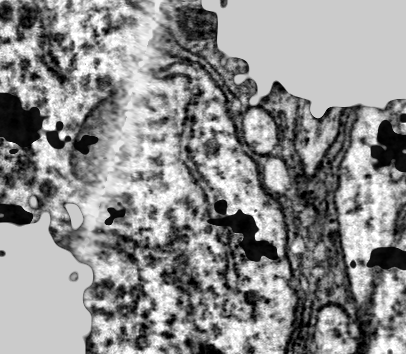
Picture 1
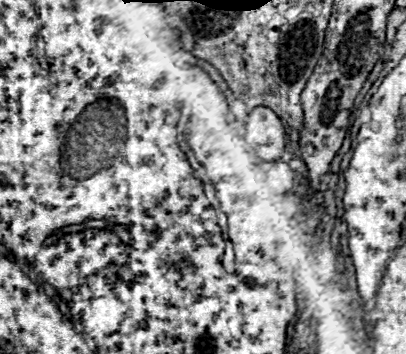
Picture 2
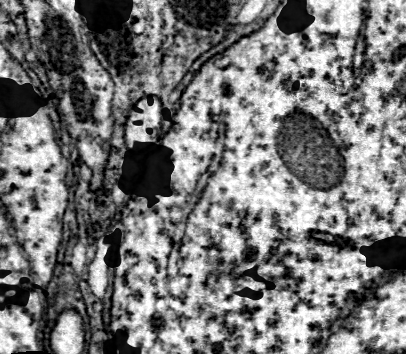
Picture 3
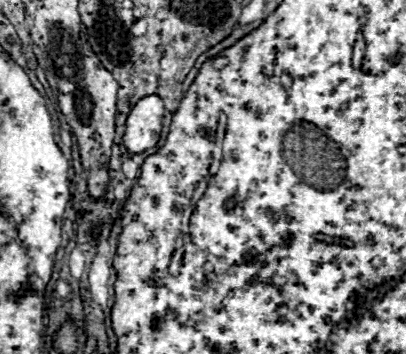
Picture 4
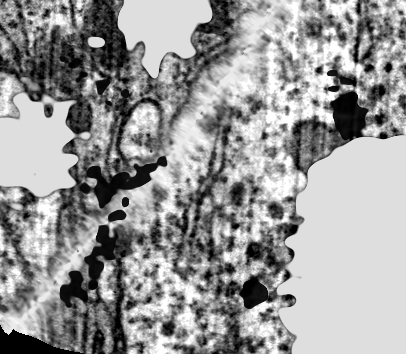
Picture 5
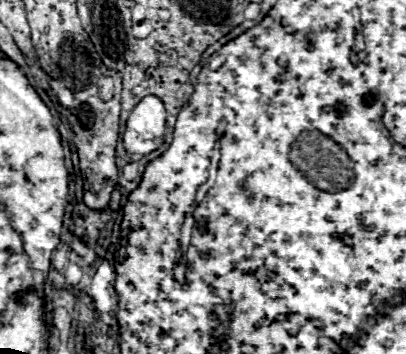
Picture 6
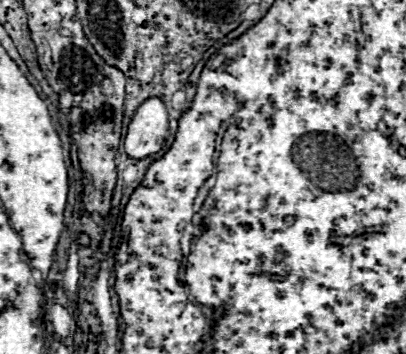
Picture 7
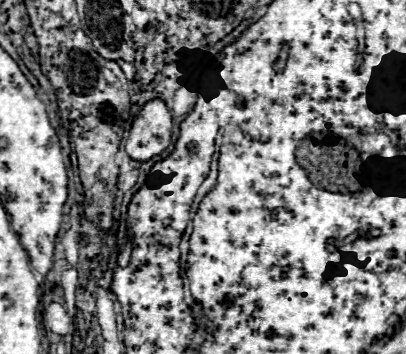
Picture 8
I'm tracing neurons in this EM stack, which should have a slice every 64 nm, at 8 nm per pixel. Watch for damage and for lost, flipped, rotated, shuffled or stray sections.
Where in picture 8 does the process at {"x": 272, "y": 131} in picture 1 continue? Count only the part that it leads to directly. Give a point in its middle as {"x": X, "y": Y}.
{"x": 150, "y": 134}

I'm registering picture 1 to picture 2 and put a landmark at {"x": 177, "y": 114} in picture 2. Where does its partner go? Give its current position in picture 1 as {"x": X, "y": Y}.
{"x": 177, "y": 132}

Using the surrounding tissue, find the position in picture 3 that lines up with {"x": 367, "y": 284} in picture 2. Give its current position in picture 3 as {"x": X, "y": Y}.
{"x": 43, "y": 275}

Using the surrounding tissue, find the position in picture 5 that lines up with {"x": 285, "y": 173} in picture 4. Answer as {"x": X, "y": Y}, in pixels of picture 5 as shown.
{"x": 290, "y": 168}

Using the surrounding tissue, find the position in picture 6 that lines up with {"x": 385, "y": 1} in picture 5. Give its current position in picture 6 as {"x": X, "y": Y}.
{"x": 380, "y": 6}

